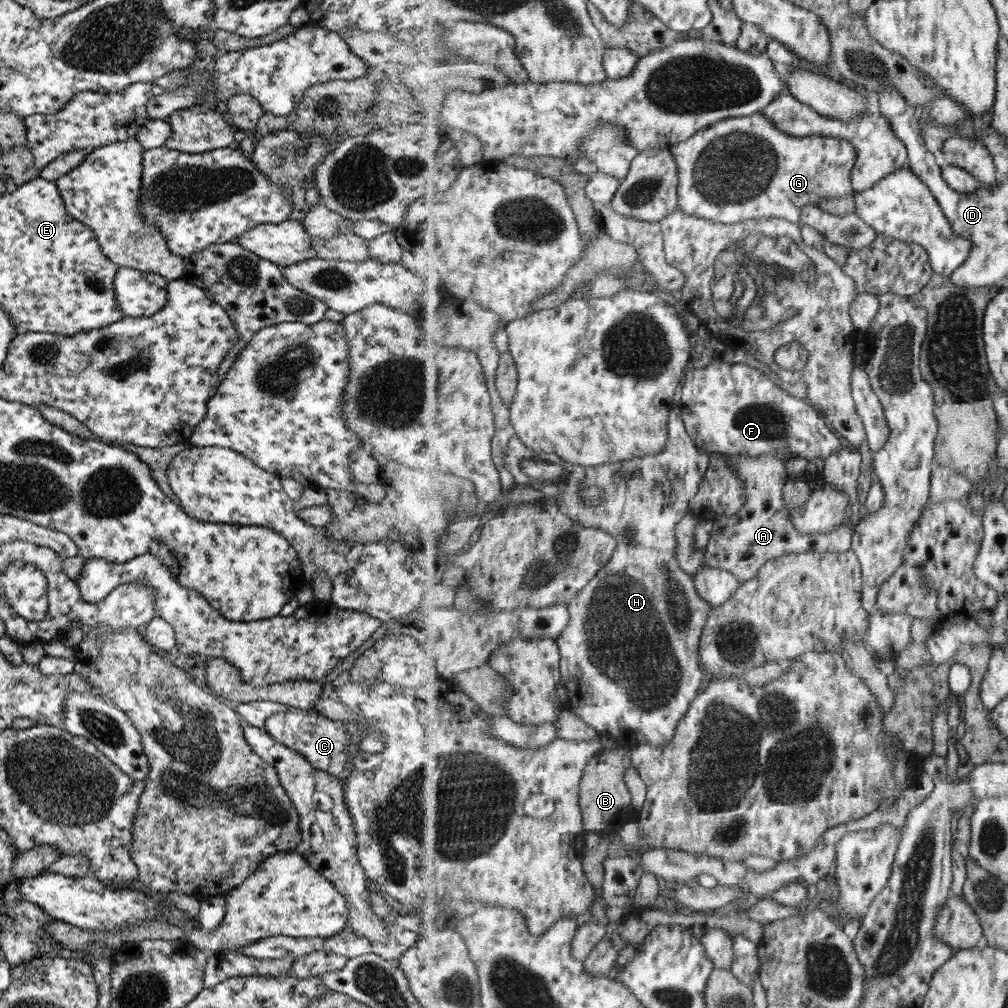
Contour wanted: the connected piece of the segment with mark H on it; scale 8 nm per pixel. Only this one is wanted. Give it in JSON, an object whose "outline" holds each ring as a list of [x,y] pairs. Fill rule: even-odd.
{"outline":[[[673,406],[670,412],[670,422],[668,423],[670,438],[665,450],[661,454],[646,455],[638,457],[631,461],[622,461],[612,465],[603,465],[599,467],[581,468],[571,464],[569,470],[573,476],[581,474],[583,484],[568,484],[573,486],[571,498],[577,500],[577,494],[581,489],[592,489],[599,487],[600,493],[596,495],[599,502],[603,505],[598,507],[588,507],[581,504],[579,500],[579,520],[588,527],[595,527],[606,530],[613,538],[617,539],[617,548],[613,553],[612,561],[577,595],[577,598],[570,599],[567,604],[570,612],[570,621],[567,628],[556,638],[560,648],[561,662],[560,669],[562,672],[562,684],[568,690],[568,700],[565,708],[575,711],[587,724],[590,724],[595,730],[598,730],[602,736],[611,738],[612,741],[618,742],[623,747],[634,749],[639,745],[651,745],[653,747],[662,747],[668,745],[676,736],[676,730],[680,722],[684,720],[685,714],[696,700],[701,686],[703,686],[703,670],[701,670],[702,658],[700,657],[701,635],[704,633],[705,625],[715,606],[707,602],[699,593],[696,582],[691,574],[687,574],[679,564],[677,564],[676,548],[678,545],[677,535],[675,532],[677,524],[688,514],[692,514],[689,503],[693,497],[699,493],[700,481],[704,479],[705,473],[709,471],[711,464],[711,454],[702,450],[696,443],[687,436],[685,426],[683,426],[683,416],[681,416],[681,406]]]}

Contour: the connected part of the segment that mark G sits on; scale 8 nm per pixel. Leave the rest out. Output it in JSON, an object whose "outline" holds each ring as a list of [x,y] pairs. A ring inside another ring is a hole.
{"outline":[[[762,112],[716,122],[673,145],[671,150],[680,176],[680,209],[715,223],[735,224],[753,218],[785,218],[791,223],[801,223],[804,206],[818,205],[825,198],[843,198],[857,193],[853,188],[852,170],[858,150],[849,139],[825,138],[825,135],[795,137],[779,130]]]}

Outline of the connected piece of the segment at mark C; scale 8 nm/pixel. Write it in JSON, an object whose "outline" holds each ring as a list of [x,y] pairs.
{"outline":[[[289,709],[287,712],[273,713],[268,716],[261,728],[275,742],[294,750],[317,770],[337,775],[347,764],[347,748],[349,748],[349,734],[347,727],[341,721],[329,719],[321,714],[306,715],[306,712],[297,709]]]}

